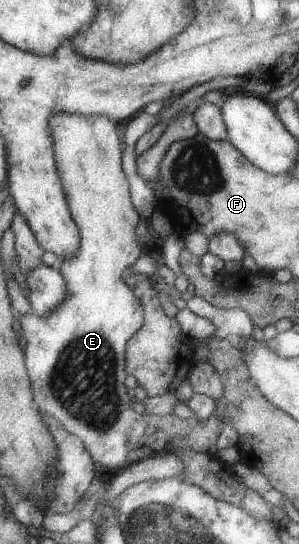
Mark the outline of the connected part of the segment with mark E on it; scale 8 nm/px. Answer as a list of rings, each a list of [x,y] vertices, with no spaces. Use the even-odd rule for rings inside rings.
[[[61,112],[56,113],[55,117],[52,120],[53,128],[53,137],[57,144],[57,161],[60,163],[60,170],[62,178],[65,182],[65,189],[68,192],[70,208],[73,210],[74,218],[78,223],[78,226],[81,228],[81,249],[77,254],[77,257],[68,257],[64,260],[61,271],[66,275],[67,281],[69,282],[70,294],[68,298],[62,303],[62,306],[55,310],[53,313],[50,313],[48,316],[41,317],[35,310],[31,315],[25,316],[21,321],[22,334],[27,340],[27,349],[25,353],[28,358],[28,366],[30,366],[30,376],[34,378],[34,394],[38,394],[36,402],[40,404],[40,408],[46,412],[46,414],[52,414],[56,416],[60,422],[64,423],[64,426],[70,430],[71,433],[74,433],[76,436],[79,436],[86,442],[86,446],[89,447],[90,452],[94,455],[96,462],[104,467],[112,468],[112,470],[122,470],[131,464],[138,463],[146,458],[154,458],[155,456],[160,456],[160,454],[170,454],[173,453],[183,464],[183,474],[179,477],[185,483],[189,485],[196,485],[205,490],[210,496],[213,496],[215,499],[224,501],[225,503],[233,504],[238,508],[247,510],[250,513],[250,516],[256,517],[257,519],[262,519],[265,521],[274,522],[274,524],[279,528],[278,523],[274,521],[274,516],[272,515],[273,505],[267,502],[259,493],[254,489],[244,485],[240,481],[235,480],[233,474],[234,470],[228,464],[224,463],[216,455],[210,453],[199,451],[198,449],[193,449],[192,447],[177,447],[173,439],[175,437],[181,437],[185,439],[189,432],[191,431],[192,424],[190,420],[177,417],[176,415],[170,413],[167,415],[149,415],[146,412],[136,412],[130,410],[130,396],[128,396],[128,390],[124,386],[124,378],[126,378],[126,371],[124,370],[124,350],[127,350],[127,344],[132,338],[133,334],[145,324],[145,309],[142,306],[139,298],[134,294],[134,290],[126,284],[123,280],[123,272],[126,266],[130,266],[132,262],[136,262],[137,258],[140,257],[140,244],[138,244],[138,238],[136,238],[136,226],[138,226],[138,212],[134,210],[132,202],[130,202],[130,188],[128,188],[128,180],[126,180],[126,174],[122,170],[122,150],[120,150],[120,138],[118,138],[118,132],[116,132],[116,126],[110,122],[110,116],[108,115],[83,115],[80,113],[69,113]]]

